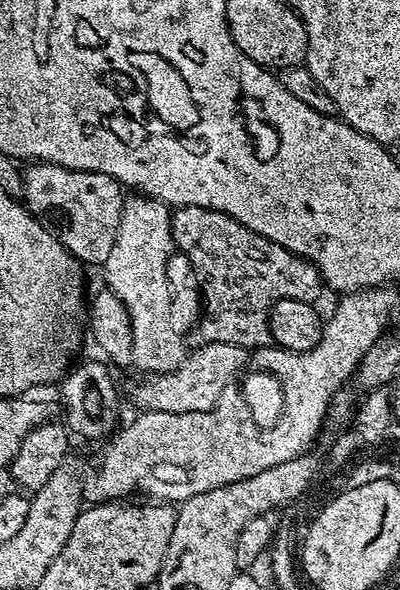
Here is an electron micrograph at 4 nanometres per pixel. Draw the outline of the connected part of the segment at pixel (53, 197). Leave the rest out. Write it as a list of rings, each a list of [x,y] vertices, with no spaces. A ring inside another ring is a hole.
[[[34,162],[23,171],[22,196],[31,212],[59,212],[66,219],[66,229],[60,232],[62,245],[83,265],[101,266],[112,246],[116,246],[124,189],[115,180],[108,178],[108,174],[74,172],[64,166]]]

